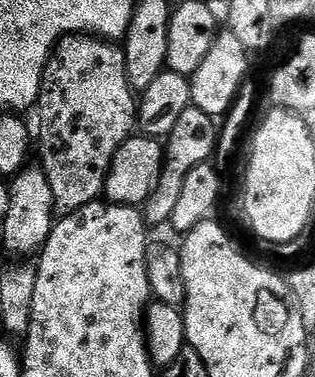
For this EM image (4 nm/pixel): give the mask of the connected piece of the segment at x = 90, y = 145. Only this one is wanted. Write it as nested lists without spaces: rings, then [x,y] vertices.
[[[93,34],[60,38],[43,73],[38,110],[38,161],[53,192],[56,215],[66,216],[103,194],[113,156],[137,130],[137,98],[125,72],[122,45]]]

